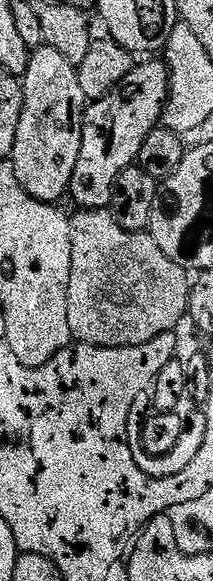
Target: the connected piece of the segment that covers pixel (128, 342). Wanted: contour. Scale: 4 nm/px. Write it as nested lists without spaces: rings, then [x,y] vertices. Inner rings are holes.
[[[107,208],[76,213],[70,217],[72,337],[78,343],[98,348],[136,348],[158,335],[174,332],[186,314],[186,302],[191,295],[187,271],[165,258],[150,231],[125,231]]]

